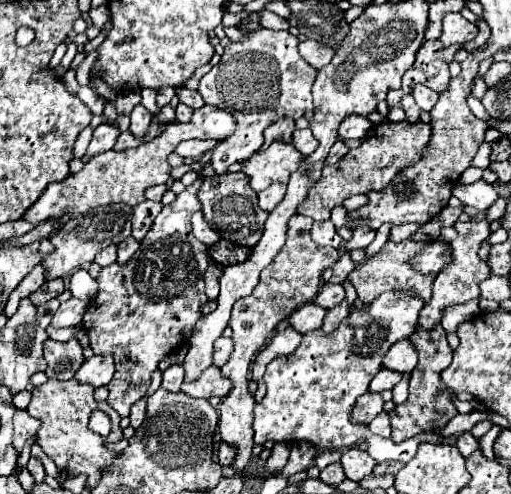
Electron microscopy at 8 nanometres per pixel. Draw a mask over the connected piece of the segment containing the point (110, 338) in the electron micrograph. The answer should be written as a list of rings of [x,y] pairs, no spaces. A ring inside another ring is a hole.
[[[198,178],[194,184],[186,186],[186,190],[180,192],[172,204],[162,208],[160,216],[154,220],[152,228],[140,242],[140,250],[132,256],[132,260],[128,264],[120,266],[118,262],[114,262],[110,266],[102,268],[102,272],[98,276],[98,294],[90,302],[90,306],[84,314],[82,324],[86,328],[86,334],[90,338],[90,346],[92,346],[94,354],[112,354],[114,356],[116,372],[108,384],[110,396],[106,402],[120,416],[128,416],[130,406],[138,398],[146,396],[152,372],[158,368],[162,358],[166,358],[176,346],[180,346],[186,340],[186,334],[190,330],[194,330],[194,324],[202,316],[200,306],[208,302],[208,296],[204,294],[202,276],[208,268],[210,256],[208,256],[208,248],[200,240],[196,240],[196,236],[192,234],[192,224],[190,224],[192,214],[202,208],[196,198],[196,192],[200,186],[202,186],[202,178]]]

